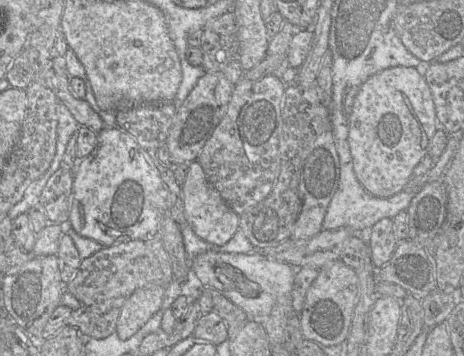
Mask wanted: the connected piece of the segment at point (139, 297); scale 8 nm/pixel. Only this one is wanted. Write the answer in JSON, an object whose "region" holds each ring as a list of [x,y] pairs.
{"region":[[[141,288],[126,300],[116,326],[121,340],[127,340],[134,335],[161,308],[165,288]]]}

